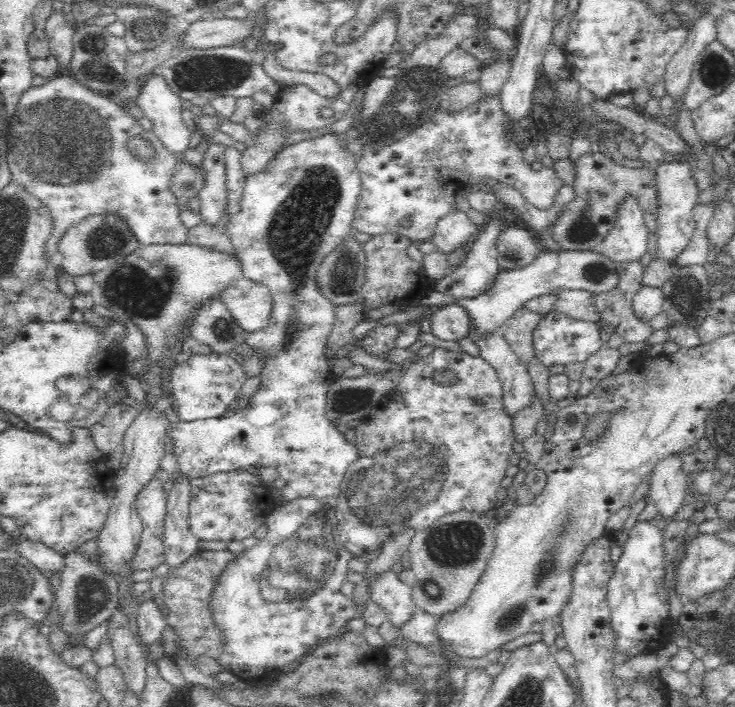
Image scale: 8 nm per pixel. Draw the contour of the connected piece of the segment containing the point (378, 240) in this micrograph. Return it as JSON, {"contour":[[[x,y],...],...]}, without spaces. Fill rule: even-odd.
{"contour":[[[386,233],[373,236],[363,244],[367,269],[360,296],[363,297],[361,306],[366,320],[380,320],[391,314],[400,314],[404,306],[414,305],[417,298],[432,292],[433,280],[426,276],[423,265],[406,254],[411,242],[411,239],[397,233]]]}

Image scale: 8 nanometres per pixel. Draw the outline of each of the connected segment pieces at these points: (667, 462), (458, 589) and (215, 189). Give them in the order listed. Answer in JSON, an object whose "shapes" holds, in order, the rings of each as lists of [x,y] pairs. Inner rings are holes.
{"shapes":[[[[675,454],[658,462],[650,476],[648,501],[656,505],[664,518],[682,513],[686,490],[691,488],[691,481],[684,471],[683,456]]],[[[458,510],[440,516],[432,526],[416,531],[409,544],[408,559],[416,584],[411,596],[415,607],[440,616],[463,606],[482,576],[495,546],[495,532],[481,513]]],[[[210,145],[200,166],[202,170],[202,188],[198,192],[201,202],[200,216],[202,222],[214,225],[222,218],[228,202],[226,184],[226,161],[224,145]]]]}

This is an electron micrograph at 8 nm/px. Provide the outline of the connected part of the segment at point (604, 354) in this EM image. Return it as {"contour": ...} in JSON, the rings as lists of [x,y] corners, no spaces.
{"contour":[[[607,346],[601,347],[595,354],[592,354],[584,362],[586,366],[584,366],[584,373],[580,380],[582,386],[576,394],[576,398],[588,396],[602,380],[605,380],[609,375],[613,375],[621,357],[618,349]]]}

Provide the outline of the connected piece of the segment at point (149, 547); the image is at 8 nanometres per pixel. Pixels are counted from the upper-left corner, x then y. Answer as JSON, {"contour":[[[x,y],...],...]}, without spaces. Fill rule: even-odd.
{"contour":[[[161,468],[136,496],[135,507],[144,528],[133,560],[134,570],[152,570],[165,562],[163,528],[168,493],[162,485],[169,478],[169,474]]]}

